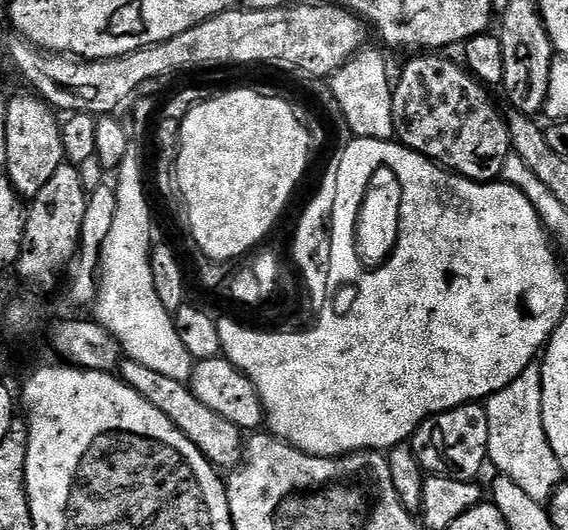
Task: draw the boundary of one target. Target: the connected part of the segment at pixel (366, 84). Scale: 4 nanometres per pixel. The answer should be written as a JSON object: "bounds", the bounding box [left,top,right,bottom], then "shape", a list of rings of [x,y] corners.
{"bounds":[328,46,395,140],"shape":[[[366,46],[361,51],[356,52],[351,59],[348,60],[344,66],[339,69],[338,72],[333,73],[331,79],[328,81],[329,89],[335,94],[335,102],[339,102],[339,110],[343,114],[345,119],[344,127],[350,128],[353,131],[352,135],[357,138],[371,138],[372,140],[393,140],[395,133],[393,130],[393,84],[391,83],[391,76],[389,80],[389,64],[385,61],[385,56],[380,52],[380,47],[372,48],[372,46]]]}

